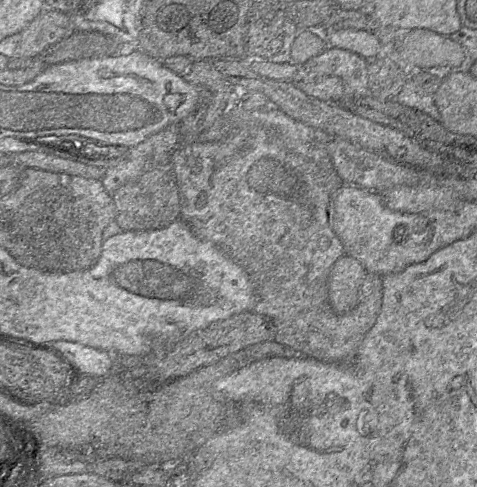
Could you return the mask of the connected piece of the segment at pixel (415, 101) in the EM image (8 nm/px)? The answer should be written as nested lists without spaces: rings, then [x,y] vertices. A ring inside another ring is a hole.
[[[414,71],[409,75],[394,100],[440,122],[440,113],[435,105],[434,95],[442,80],[441,77],[427,71]]]

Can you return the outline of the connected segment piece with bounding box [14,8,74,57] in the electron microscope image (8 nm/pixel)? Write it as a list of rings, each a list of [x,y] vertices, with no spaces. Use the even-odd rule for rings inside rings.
[[[45,8],[21,32],[21,41],[14,57],[38,56],[49,45],[74,33],[69,15]]]

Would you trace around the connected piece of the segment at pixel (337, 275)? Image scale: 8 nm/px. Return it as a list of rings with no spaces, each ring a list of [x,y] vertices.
[[[343,255],[332,266],[328,276],[328,295],[332,309],[338,314],[353,310],[367,271],[354,257]]]

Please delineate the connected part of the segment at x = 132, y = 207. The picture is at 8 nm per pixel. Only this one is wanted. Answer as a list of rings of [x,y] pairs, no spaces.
[[[153,168],[116,190],[112,195],[115,221],[123,231],[163,228],[180,218],[180,195],[176,182],[165,168]]]

